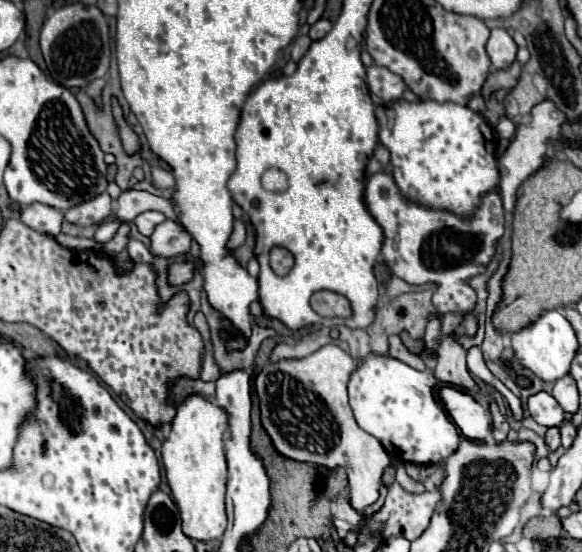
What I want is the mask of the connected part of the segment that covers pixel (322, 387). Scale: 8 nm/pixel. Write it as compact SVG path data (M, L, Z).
M329 343L303 359L269 361L255 377L255 393L259 397L261 425L275 451L293 461L343 467L349 479L349 505L363 511L379 499L383 469L391 459L383 445L357 425L351 413L347 381L355 367L347 351Z

